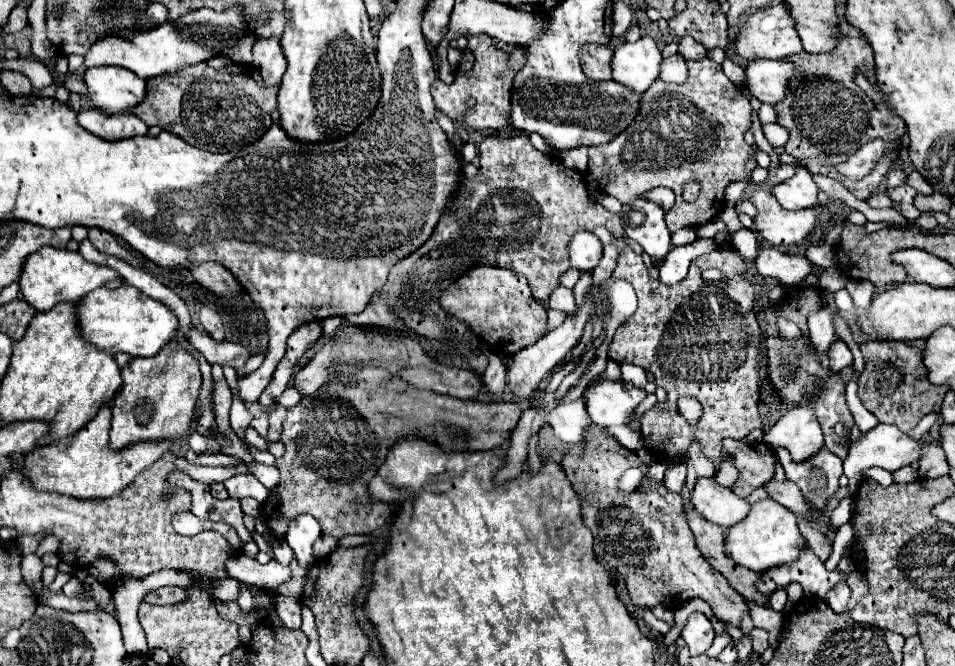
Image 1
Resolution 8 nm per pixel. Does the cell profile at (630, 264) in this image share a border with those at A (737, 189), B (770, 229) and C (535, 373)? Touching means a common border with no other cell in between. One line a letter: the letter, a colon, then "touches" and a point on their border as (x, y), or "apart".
A: apart
B: apart
C: touches (631, 316)

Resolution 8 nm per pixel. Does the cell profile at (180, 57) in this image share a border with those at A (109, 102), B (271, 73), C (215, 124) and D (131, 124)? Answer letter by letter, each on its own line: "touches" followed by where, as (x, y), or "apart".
A: touches (120, 66)
B: touches (251, 51)
C: touches (175, 71)
D: apart

